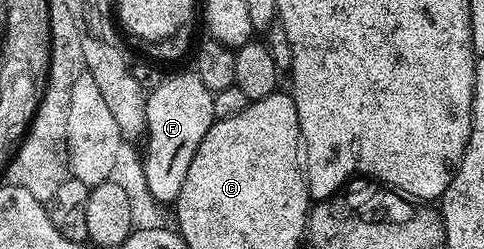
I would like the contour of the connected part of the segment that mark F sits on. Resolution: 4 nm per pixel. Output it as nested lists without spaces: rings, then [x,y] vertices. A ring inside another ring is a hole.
[[[187,69],[184,75],[170,75],[164,78],[157,89],[147,97],[147,133],[145,144],[146,153],[142,156],[145,177],[148,178],[149,192],[160,205],[174,204],[181,193],[181,185],[185,185],[185,173],[189,173],[189,161],[193,161],[193,153],[197,153],[197,145],[209,133],[211,124],[216,120],[213,113],[213,92],[201,85],[201,77],[197,77],[194,70]]]

